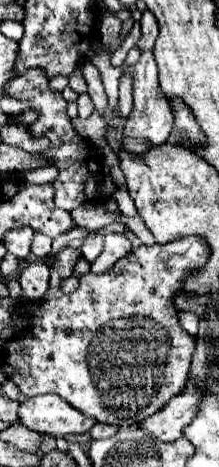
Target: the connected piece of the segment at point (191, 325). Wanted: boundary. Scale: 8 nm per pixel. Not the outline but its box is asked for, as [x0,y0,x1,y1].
[179,312,197,336]

